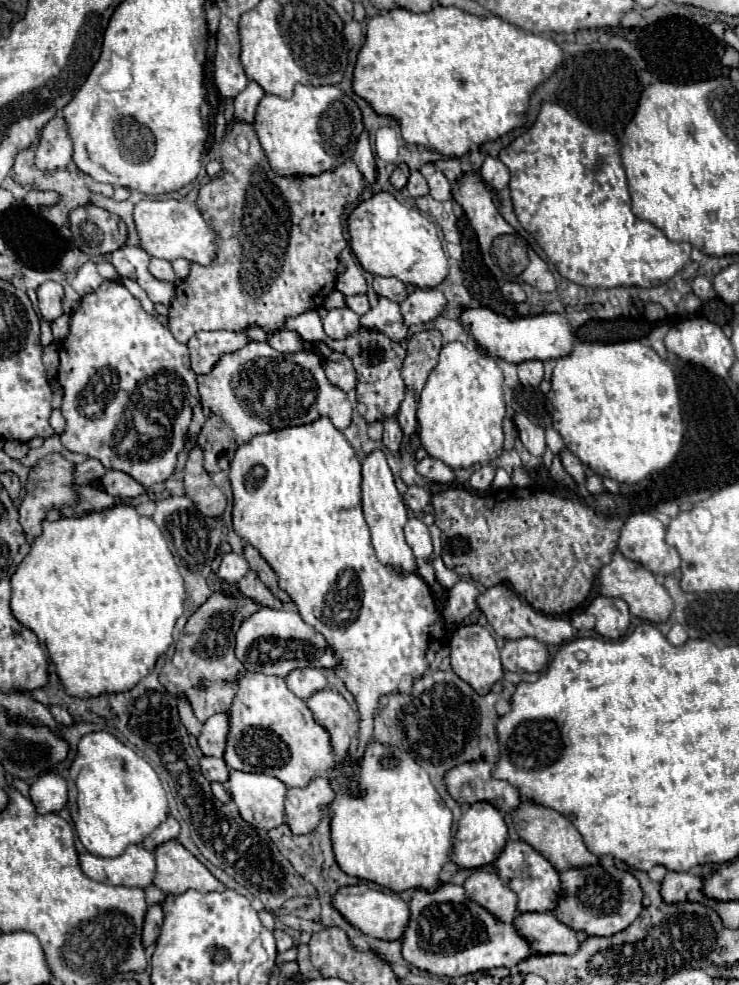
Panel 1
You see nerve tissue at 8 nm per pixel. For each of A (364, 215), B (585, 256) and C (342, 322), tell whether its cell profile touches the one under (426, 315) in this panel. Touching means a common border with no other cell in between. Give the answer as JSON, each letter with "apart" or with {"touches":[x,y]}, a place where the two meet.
{"A":{"touches":[424,288]},"B":"apart","C":"apart"}

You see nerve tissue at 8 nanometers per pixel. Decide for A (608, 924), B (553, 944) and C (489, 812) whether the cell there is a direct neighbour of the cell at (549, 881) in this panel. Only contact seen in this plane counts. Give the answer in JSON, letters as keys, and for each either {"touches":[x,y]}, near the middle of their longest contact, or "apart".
{"A":{"touches":[562,891]},"B":{"touches":[537,911]},"C":{"touches":[500,853]}}

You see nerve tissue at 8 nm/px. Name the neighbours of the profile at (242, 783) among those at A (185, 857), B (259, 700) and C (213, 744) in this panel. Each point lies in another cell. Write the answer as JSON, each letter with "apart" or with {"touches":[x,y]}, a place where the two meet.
{"A":"apart","B":{"touches":[263,773]},"C":"apart"}

